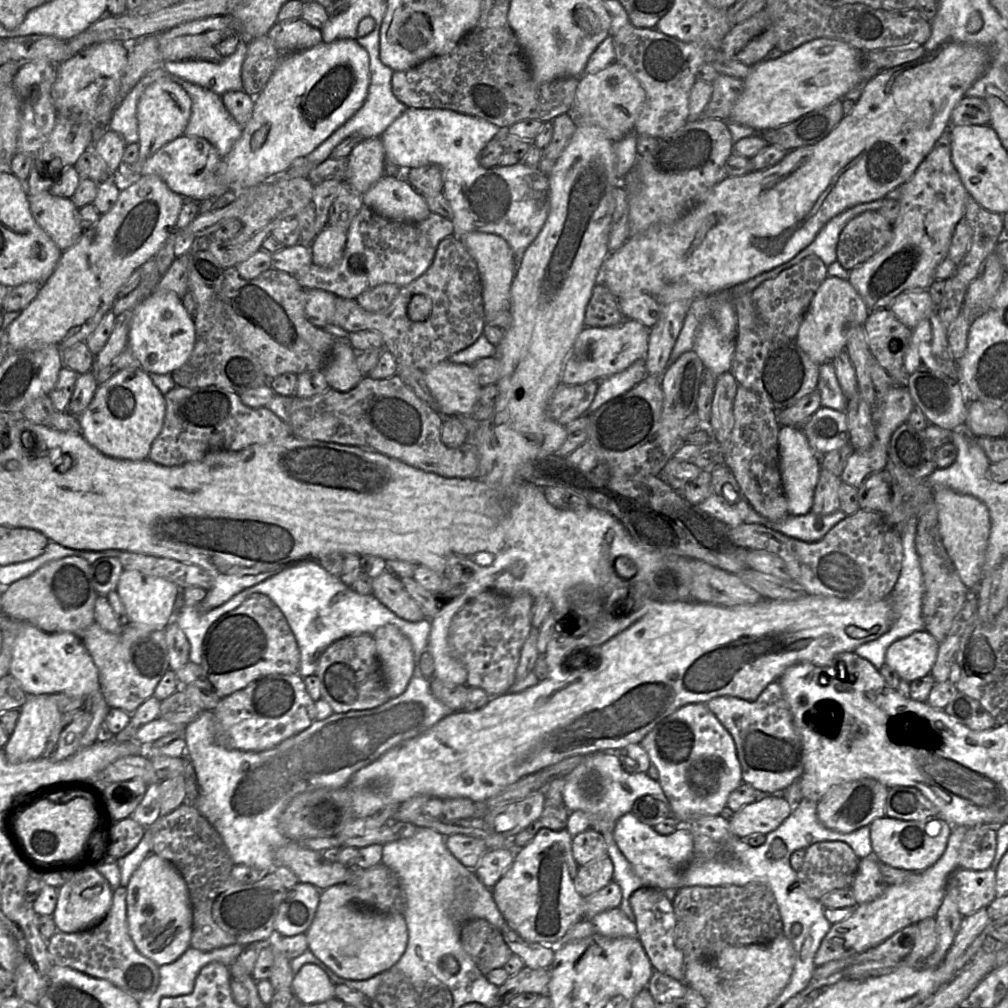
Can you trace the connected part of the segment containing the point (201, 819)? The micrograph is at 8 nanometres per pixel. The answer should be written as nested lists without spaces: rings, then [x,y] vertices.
[[[185,801],[167,815],[160,815],[146,829],[152,835],[152,853],[170,861],[187,884],[193,911],[193,931],[190,940],[192,948],[211,951],[229,945],[247,946],[251,943],[269,943],[275,934],[274,923],[279,907],[287,895],[287,889],[274,872],[269,872],[254,883],[246,884],[235,880],[231,874],[234,863],[221,836],[198,809],[189,802]]]

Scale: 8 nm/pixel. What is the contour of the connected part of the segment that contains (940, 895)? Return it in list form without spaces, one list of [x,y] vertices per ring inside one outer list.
[[[953,826],[942,856],[929,868],[918,872],[911,881],[888,885],[874,900],[855,907],[853,914],[832,924],[814,956],[814,963],[820,966],[877,946],[895,932],[920,920],[934,917],[946,894],[946,883],[950,874],[959,868],[958,855],[963,838],[970,827]]]

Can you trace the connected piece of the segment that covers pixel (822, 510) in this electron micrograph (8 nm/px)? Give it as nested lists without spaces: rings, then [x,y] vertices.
[[[821,469],[811,511],[820,515],[828,515],[839,510],[839,487],[841,483],[841,477],[826,469]]]

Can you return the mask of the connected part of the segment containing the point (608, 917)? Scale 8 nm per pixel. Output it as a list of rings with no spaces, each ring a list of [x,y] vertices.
[[[619,908],[609,909],[590,918],[597,933],[605,937],[638,937],[636,923]]]

